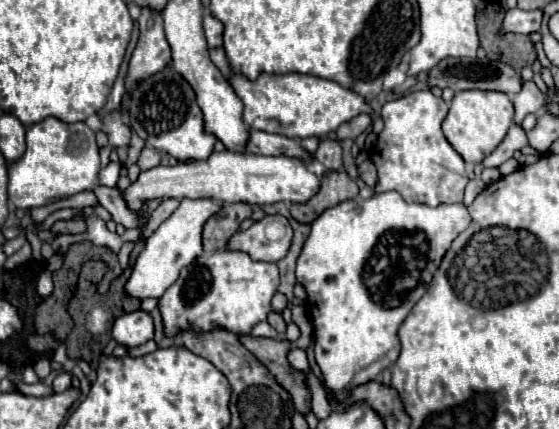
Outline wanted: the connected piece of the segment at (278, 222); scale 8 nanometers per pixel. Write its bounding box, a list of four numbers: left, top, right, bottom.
[226,216,292,262]

